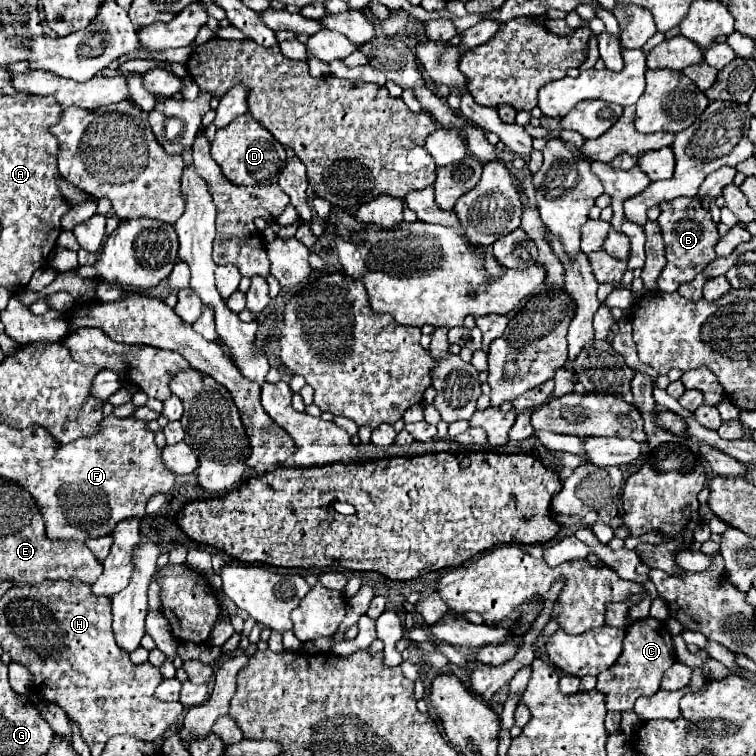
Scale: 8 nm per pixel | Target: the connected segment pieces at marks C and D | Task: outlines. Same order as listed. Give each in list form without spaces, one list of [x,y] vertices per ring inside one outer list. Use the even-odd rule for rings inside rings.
[[[645,618],[627,626],[621,656],[617,658],[613,668],[607,668],[597,676],[597,690],[605,694],[607,710],[627,712],[633,710],[633,704],[639,696],[653,696],[659,690],[663,672],[669,666],[673,666],[673,662],[675,662],[675,648],[665,622],[655,618]]]
[[[247,114],[217,130],[217,136],[211,144],[211,156],[221,166],[223,174],[237,186],[255,186],[265,178],[279,178],[281,170],[285,168],[285,148],[273,138],[267,128],[263,128]]]

